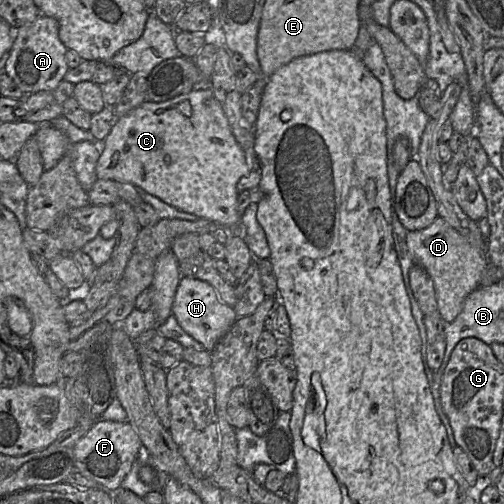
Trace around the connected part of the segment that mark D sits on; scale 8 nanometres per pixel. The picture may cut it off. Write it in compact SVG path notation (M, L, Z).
M437 217L428 227L407 231L406 244L413 261L431 277L438 311L445 322L452 322L462 311L467 296L480 286L488 265L486 251L479 251L443 218Z

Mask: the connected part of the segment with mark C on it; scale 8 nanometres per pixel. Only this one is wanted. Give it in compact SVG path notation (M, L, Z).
M211 88L193 89L165 102L145 101L118 118L104 139L104 151L96 164L97 179L133 184L181 211L233 231L240 229L241 221L237 212L237 183L248 172L245 153L236 141Z

